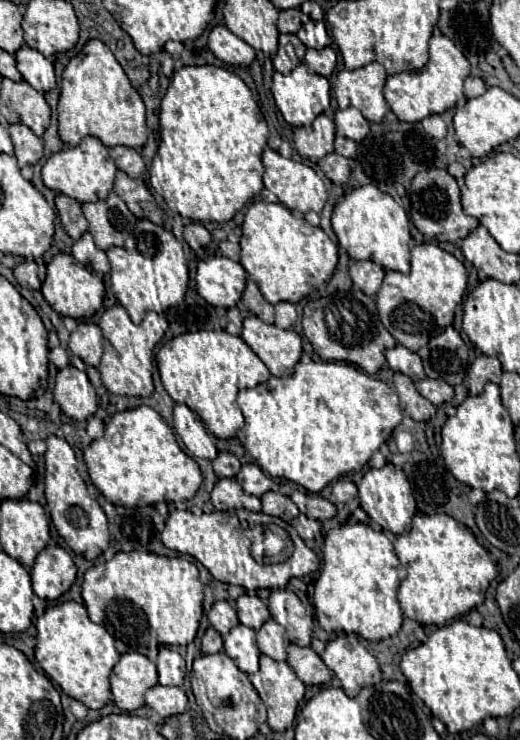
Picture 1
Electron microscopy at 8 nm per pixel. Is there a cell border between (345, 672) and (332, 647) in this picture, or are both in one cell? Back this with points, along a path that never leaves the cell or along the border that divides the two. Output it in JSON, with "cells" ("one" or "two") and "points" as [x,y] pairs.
{"cells":"one","points":[[347,654]]}

